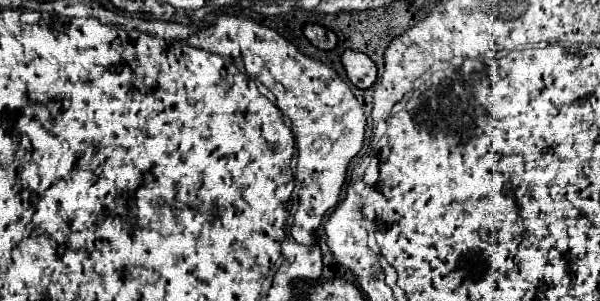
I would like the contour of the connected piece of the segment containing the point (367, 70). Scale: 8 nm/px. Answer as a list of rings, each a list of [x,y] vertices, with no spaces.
[[[345,50],[341,56],[341,62],[347,70],[349,80],[357,88],[365,90],[377,80],[377,66],[373,64],[373,60],[367,54],[357,52],[357,50]]]

